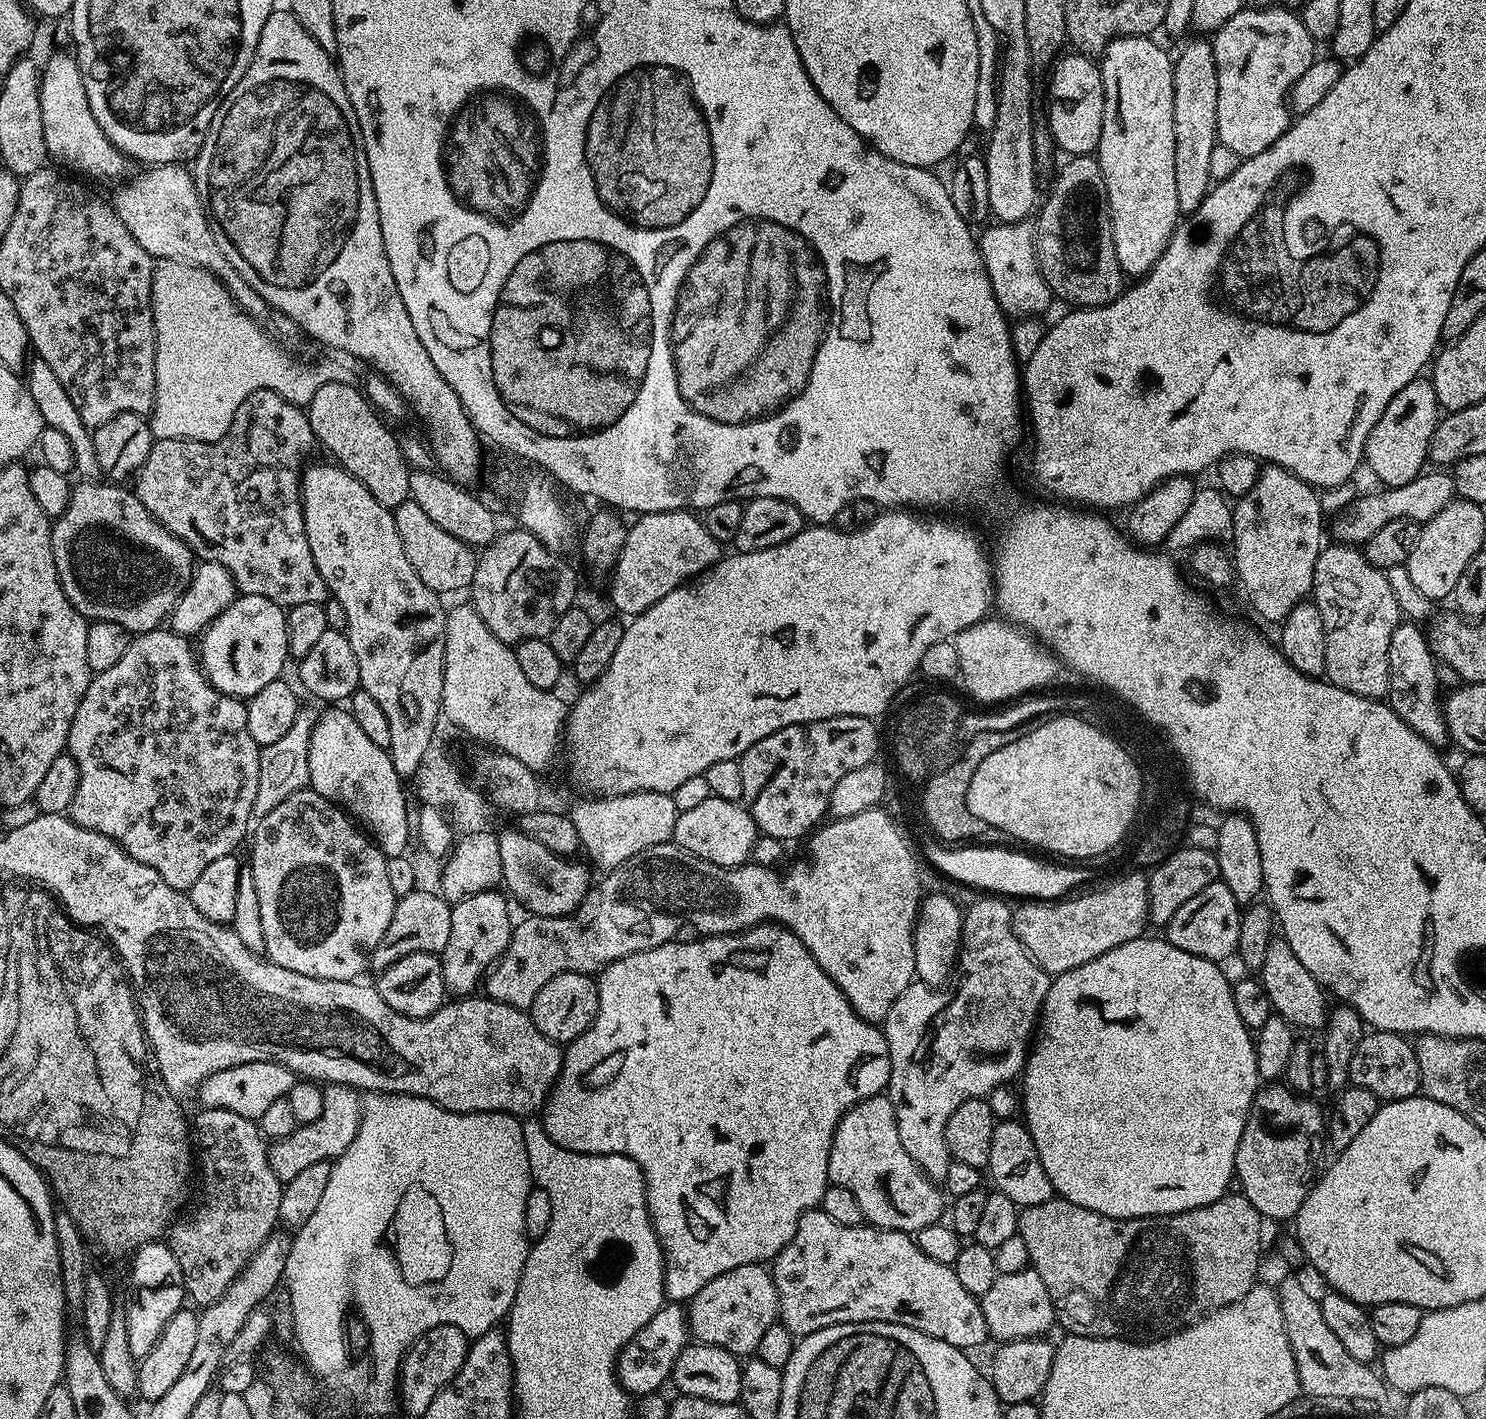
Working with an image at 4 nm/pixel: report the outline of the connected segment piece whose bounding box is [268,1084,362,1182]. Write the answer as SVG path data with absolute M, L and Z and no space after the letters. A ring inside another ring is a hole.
M346 1084L327 1085L324 1088L324 1105L318 1123L301 1124L287 1138L269 1147L268 1161L276 1177L281 1182L286 1182L297 1174L302 1174L306 1166L335 1161L358 1134L361 1107L362 1100L357 1089L349 1088Z

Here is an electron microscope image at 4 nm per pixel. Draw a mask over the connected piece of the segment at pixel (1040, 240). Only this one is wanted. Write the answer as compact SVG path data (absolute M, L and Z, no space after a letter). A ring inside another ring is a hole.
M1095 155L1074 156L1065 161L1034 216L1036 261L1057 301L1065 300L1076 308L1101 308L1114 303L1126 284L1118 254L1114 254L1106 182Z

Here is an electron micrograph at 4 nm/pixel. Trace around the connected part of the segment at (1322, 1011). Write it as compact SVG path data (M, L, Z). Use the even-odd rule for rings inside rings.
M1273 938L1269 942L1266 949L1265 962L1262 963L1258 971L1258 979L1264 985L1266 994L1272 1003L1272 1010L1275 1015L1281 1016L1286 1023L1292 1025L1293 1029L1301 1030L1305 1028L1306 1031L1312 1032L1323 1029L1328 1023L1328 1013L1330 1011L1330 1004L1324 1001L1326 997L1325 989L1320 987L1317 980L1312 977L1310 970L1306 970L1306 966L1302 966L1302 962L1298 962L1298 957L1294 955L1294 950L1290 950L1290 946L1282 938Z

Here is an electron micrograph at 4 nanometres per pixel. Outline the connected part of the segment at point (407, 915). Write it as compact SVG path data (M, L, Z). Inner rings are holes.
M415 890L399 897L394 906L394 918L390 918L390 926L386 926L386 934L382 934L382 942L372 952L371 967L376 970L389 968L398 958L406 958L406 954L415 952L441 953L446 946L446 938L450 938L450 904L435 891L421 892Z

